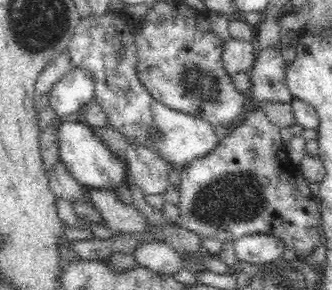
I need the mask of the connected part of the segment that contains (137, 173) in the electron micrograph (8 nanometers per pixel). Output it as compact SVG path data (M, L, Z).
M129 144L125 160L132 180L144 195L163 195L167 192L170 185L167 181L169 164L156 152L144 146Z

